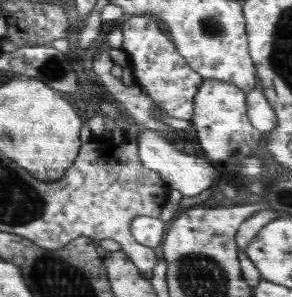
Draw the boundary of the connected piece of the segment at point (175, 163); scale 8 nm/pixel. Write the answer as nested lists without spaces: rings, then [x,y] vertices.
[[[147,130],[138,135],[139,159],[141,165],[160,174],[171,189],[178,189],[182,197],[196,197],[202,191],[212,187],[212,183],[218,175],[218,171],[207,159],[200,159],[194,155],[188,155],[177,151],[175,146],[156,132]]]

